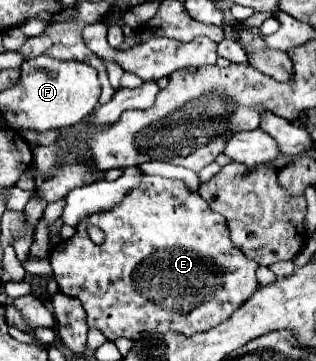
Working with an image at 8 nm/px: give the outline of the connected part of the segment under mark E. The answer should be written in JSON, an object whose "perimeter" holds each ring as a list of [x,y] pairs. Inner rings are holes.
{"perimeter":[[[143,175],[141,185],[133,189],[121,205],[111,211],[95,213],[77,223],[75,235],[59,241],[51,251],[51,267],[61,293],[77,297],[87,313],[87,325],[99,329],[107,341],[119,337],[143,339],[147,333],[175,331],[193,335],[217,327],[241,307],[257,289],[257,263],[247,259],[229,239],[227,223],[213,213],[197,191],[187,189],[179,179]],[[87,225],[99,225],[105,231],[105,241],[95,245],[87,235]]]}

